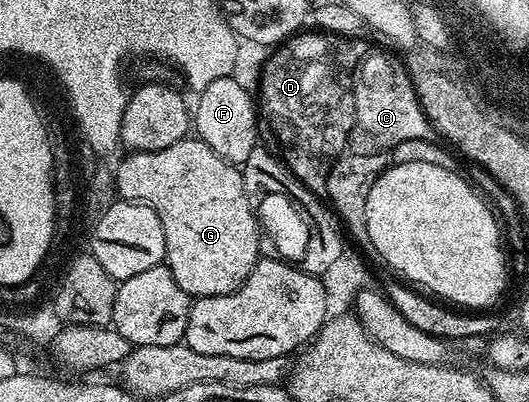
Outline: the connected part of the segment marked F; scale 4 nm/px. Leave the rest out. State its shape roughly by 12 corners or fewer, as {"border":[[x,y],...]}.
{"border":[[237,77],[211,81],[191,115],[229,165],[259,146],[259,107]]}

